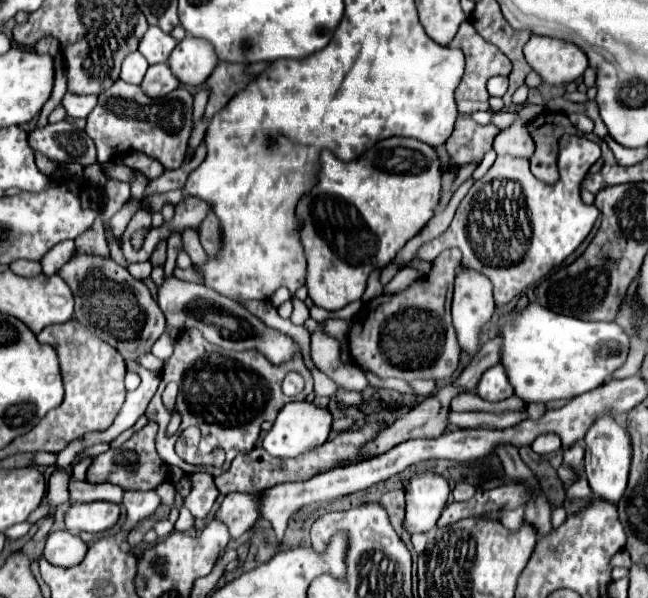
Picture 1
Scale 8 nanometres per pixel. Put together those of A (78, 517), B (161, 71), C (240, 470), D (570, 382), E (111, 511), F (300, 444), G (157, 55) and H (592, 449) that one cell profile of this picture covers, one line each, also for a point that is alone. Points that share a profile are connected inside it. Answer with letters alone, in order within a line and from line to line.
A E
B
C
D
F
G
H

